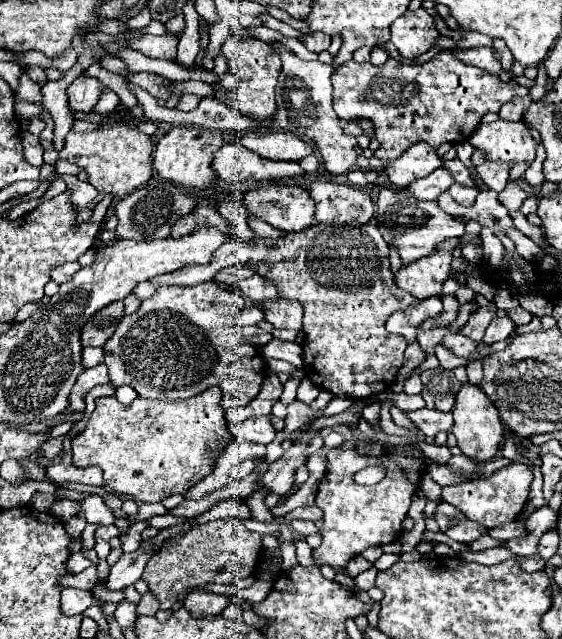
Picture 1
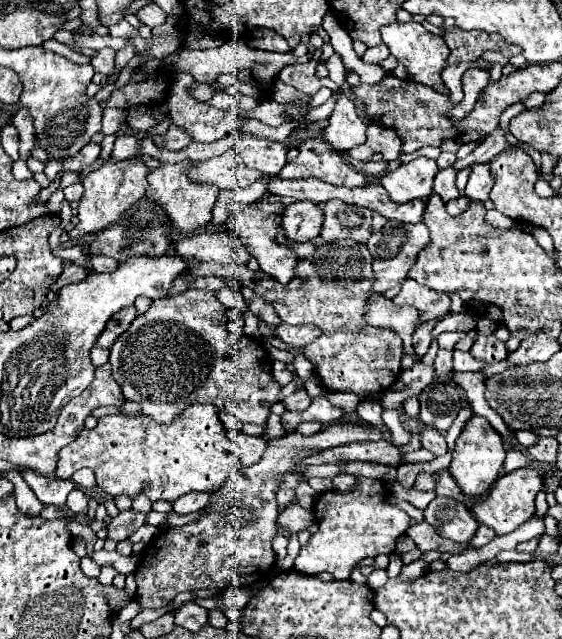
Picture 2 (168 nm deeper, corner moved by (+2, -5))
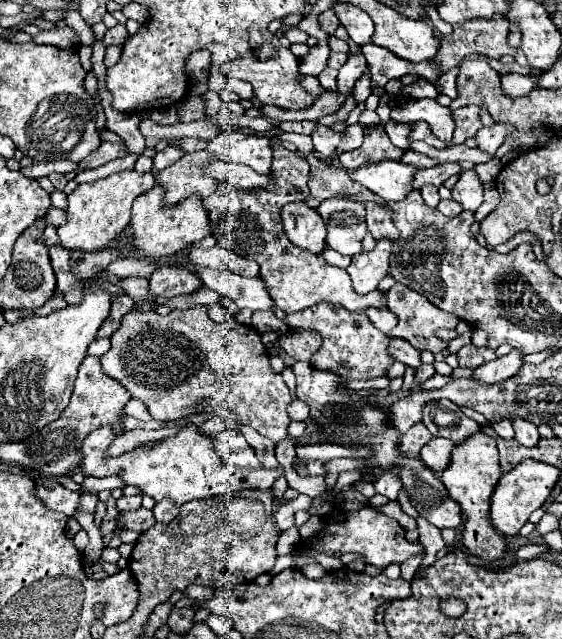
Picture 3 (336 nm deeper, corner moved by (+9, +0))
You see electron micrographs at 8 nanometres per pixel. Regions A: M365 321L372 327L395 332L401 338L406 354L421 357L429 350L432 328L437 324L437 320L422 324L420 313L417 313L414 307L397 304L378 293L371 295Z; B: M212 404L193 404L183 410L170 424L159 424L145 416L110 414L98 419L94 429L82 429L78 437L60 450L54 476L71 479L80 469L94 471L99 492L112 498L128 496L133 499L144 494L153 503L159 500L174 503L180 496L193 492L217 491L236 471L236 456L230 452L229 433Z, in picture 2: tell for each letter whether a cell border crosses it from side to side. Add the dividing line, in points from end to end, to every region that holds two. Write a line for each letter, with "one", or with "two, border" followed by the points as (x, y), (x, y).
A: two, border (421, 324), (413, 331), (412, 335), (412, 345), (415, 354)
B: one

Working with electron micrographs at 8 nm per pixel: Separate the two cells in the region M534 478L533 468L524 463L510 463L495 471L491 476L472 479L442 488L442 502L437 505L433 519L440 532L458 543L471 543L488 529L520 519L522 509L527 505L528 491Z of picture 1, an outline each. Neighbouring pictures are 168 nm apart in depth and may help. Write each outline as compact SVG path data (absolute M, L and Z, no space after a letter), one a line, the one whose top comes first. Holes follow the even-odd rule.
M510 463L495 471L491 476L472 479L442 488L442 500L454 508L460 509L466 517L479 523L486 529L500 526L505 523L520 519L522 509L527 505L528 491L534 478L533 468L524 465L524 463Z
M444 500L437 505L433 519L438 523L440 532L458 543L468 544L488 533L486 527L472 521L460 509Z

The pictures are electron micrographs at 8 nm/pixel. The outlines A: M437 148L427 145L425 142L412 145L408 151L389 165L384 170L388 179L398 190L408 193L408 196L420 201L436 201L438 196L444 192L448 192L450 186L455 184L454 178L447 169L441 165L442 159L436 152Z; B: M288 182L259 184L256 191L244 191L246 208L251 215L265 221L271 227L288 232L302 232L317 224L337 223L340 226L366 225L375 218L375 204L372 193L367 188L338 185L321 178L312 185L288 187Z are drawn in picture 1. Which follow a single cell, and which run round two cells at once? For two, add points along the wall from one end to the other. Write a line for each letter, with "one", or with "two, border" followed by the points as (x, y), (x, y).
A: two, border (441, 166), (428, 175), (413, 179), (402, 189)
B: two, border (307, 186), (309, 194), (315, 203), (314, 220), (316, 222)

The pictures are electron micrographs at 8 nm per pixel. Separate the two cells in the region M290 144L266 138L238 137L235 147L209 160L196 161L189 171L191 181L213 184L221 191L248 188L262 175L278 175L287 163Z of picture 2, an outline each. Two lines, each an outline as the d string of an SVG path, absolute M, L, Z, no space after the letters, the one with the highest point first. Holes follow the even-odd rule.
M238 137L235 148L240 154L241 161L249 169L259 170L262 175L278 175L287 163L290 144L266 140L266 138Z
M235 147L209 160L196 161L189 171L191 181L213 184L221 191L248 188L261 177L259 170L244 165Z

